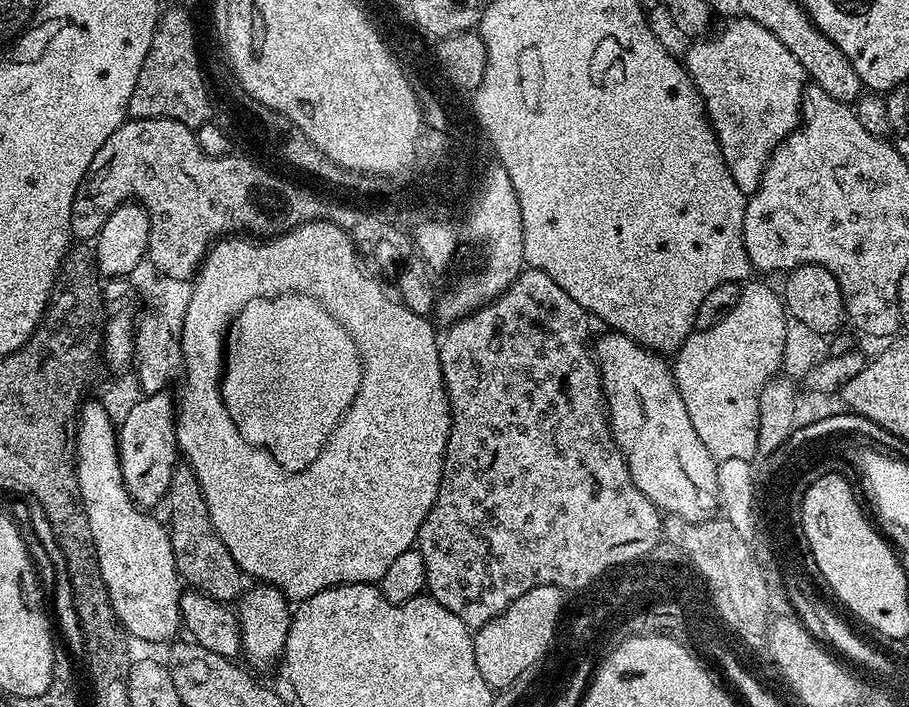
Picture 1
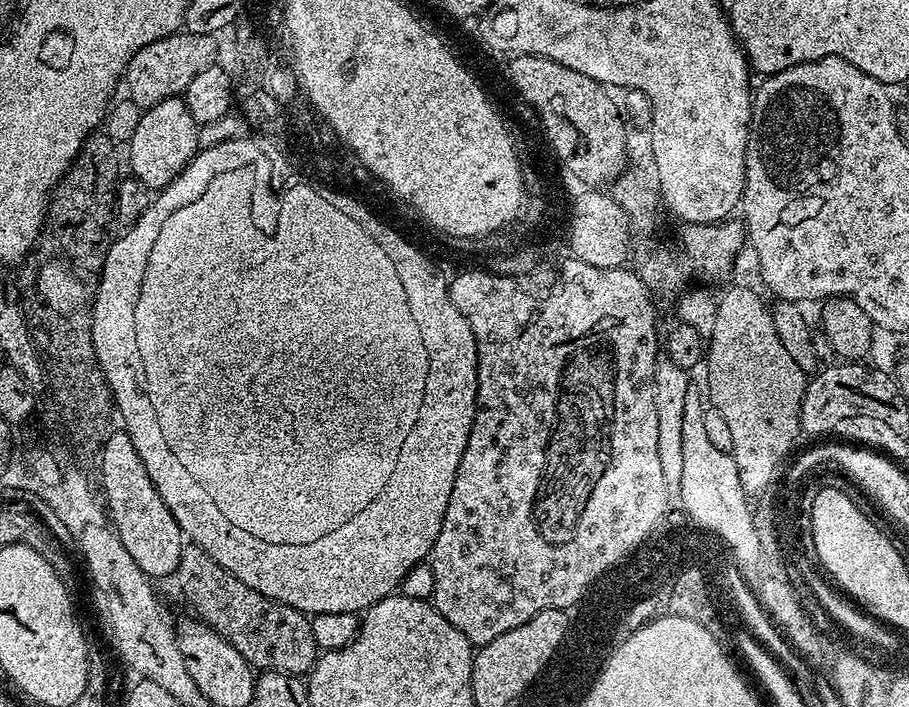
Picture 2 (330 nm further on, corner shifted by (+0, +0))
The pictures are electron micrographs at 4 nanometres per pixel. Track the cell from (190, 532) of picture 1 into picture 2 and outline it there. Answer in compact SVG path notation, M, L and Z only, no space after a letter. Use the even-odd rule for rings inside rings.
M195 546L184 547L174 573L175 580L185 602L196 611L193 613L226 638L253 669L303 677L315 666L318 647L309 617L285 604L276 604L258 594L258 590L250 590L238 582L234 574L222 570L210 554Z

